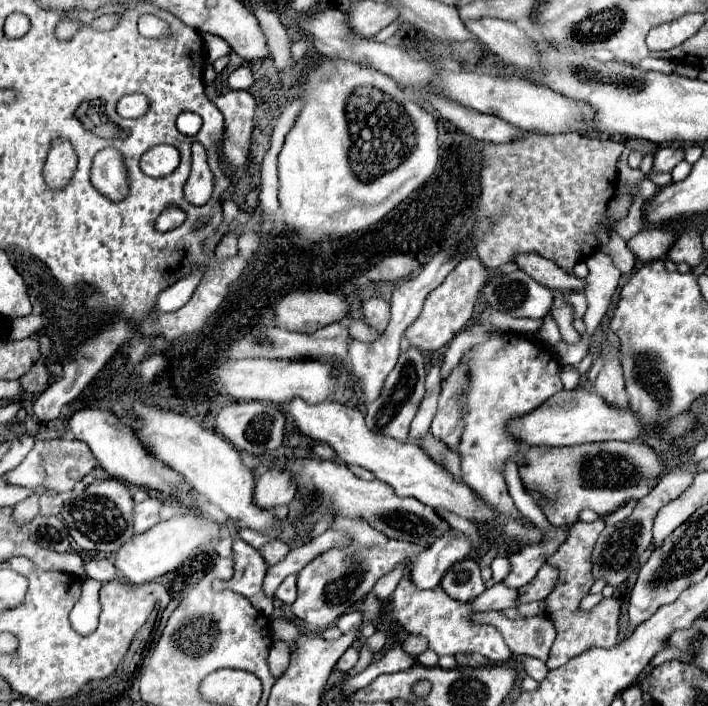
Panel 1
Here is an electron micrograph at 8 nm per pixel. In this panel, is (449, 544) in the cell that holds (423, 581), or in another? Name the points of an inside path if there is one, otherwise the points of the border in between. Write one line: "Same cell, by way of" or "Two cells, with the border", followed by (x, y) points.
Same cell, by way of (431, 559), (441, 544)

